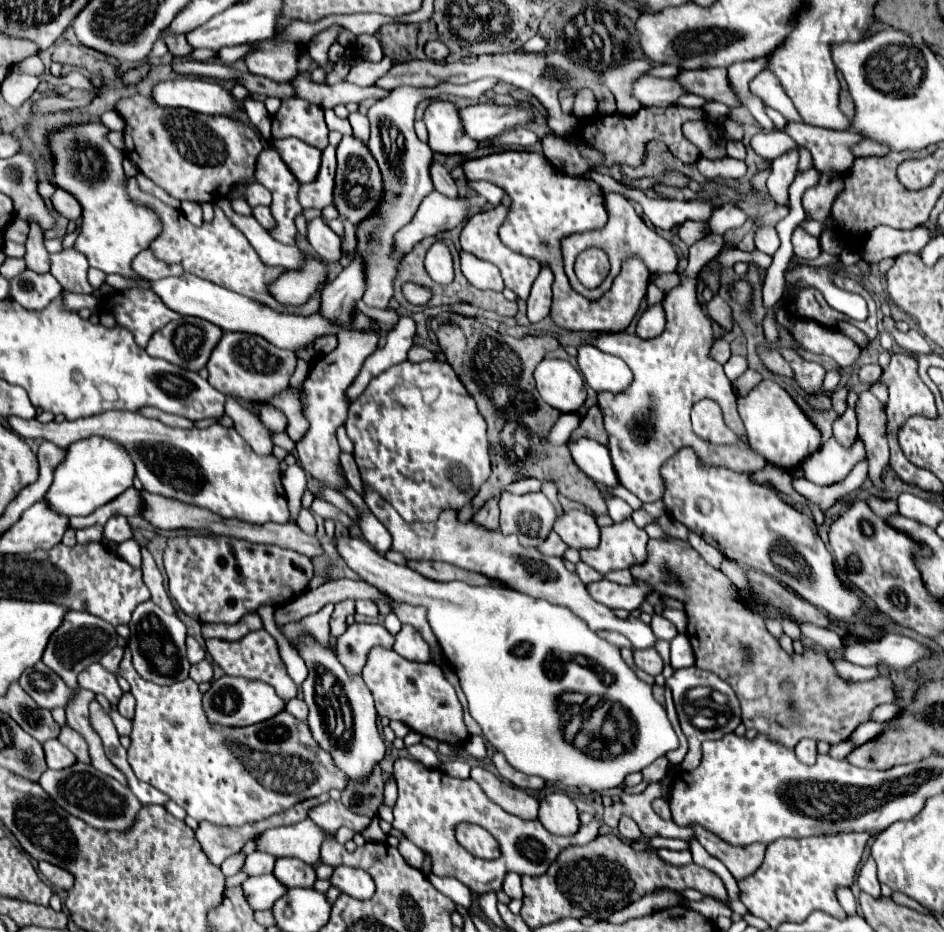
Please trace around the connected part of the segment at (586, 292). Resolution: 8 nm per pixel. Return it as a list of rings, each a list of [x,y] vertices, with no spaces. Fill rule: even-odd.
[[[606,194],[605,195],[605,206],[608,212],[608,224],[602,228],[602,230],[592,230],[592,232],[584,232],[584,234],[570,234],[570,236],[564,236],[562,242],[560,242],[560,248],[562,248],[562,258],[564,258],[564,268],[566,268],[566,276],[570,278],[570,284],[576,292],[580,292],[582,296],[590,298],[590,300],[596,300],[600,298],[606,290],[610,290],[612,286],[612,280],[618,276],[620,268],[622,268],[622,262],[636,256],[640,258],[646,268],[654,274],[654,272],[674,272],[676,270],[676,264],[678,264],[678,256],[672,248],[672,244],[668,240],[664,240],[662,236],[658,236],[654,230],[650,230],[644,220],[638,216],[635,212],[632,204],[619,194]],[[590,246],[598,246],[602,248],[608,258],[610,258],[610,274],[604,278],[604,282],[598,286],[598,288],[584,288],[584,284],[580,284],[580,280],[576,278],[574,274],[574,260],[576,256],[590,248]]]

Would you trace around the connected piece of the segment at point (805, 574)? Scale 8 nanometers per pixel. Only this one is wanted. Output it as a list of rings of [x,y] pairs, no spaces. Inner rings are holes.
[[[682,448],[674,458],[670,458],[662,468],[662,478],[666,482],[664,492],[664,504],[666,512],[694,530],[700,538],[704,538],[708,544],[714,544],[720,548],[730,560],[738,564],[746,564],[754,570],[762,570],[764,574],[776,578],[780,584],[794,590],[800,598],[814,604],[822,612],[828,612],[832,618],[850,622],[858,612],[864,608],[864,600],[858,594],[856,588],[846,586],[838,574],[832,560],[832,554],[828,552],[826,544],[820,540],[814,520],[796,510],[794,506],[780,500],[778,492],[768,484],[754,484],[750,482],[748,474],[738,474],[728,468],[712,468],[698,462],[692,448]]]

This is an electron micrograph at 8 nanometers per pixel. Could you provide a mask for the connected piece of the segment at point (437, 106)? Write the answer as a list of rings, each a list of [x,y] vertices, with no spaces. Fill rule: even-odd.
[[[432,100],[430,106],[424,112],[424,124],[428,128],[428,144],[434,152],[442,152],[442,154],[470,154],[478,148],[478,142],[472,140],[466,132],[464,126],[460,124],[460,108],[454,102],[446,102],[446,100]]]

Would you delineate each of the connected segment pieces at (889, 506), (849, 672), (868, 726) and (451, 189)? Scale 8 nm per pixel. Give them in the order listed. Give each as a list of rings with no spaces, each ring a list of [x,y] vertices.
[[[870,496],[866,500],[866,504],[872,508],[872,512],[876,512],[876,516],[880,516],[882,520],[890,520],[892,516],[898,514],[898,502],[896,500],[886,500],[886,498],[878,498],[878,496]]]
[[[846,661],[833,662],[833,666],[841,678],[851,682],[867,681],[878,676],[879,666],[861,668]]]
[[[870,721],[863,723],[856,728],[849,740],[857,745],[864,744],[868,740],[876,738],[888,727],[888,722]]]
[[[432,162],[430,166],[430,178],[434,182],[434,188],[446,196],[458,196],[458,190],[456,190],[456,184],[450,176],[450,172],[440,164],[440,162]]]

